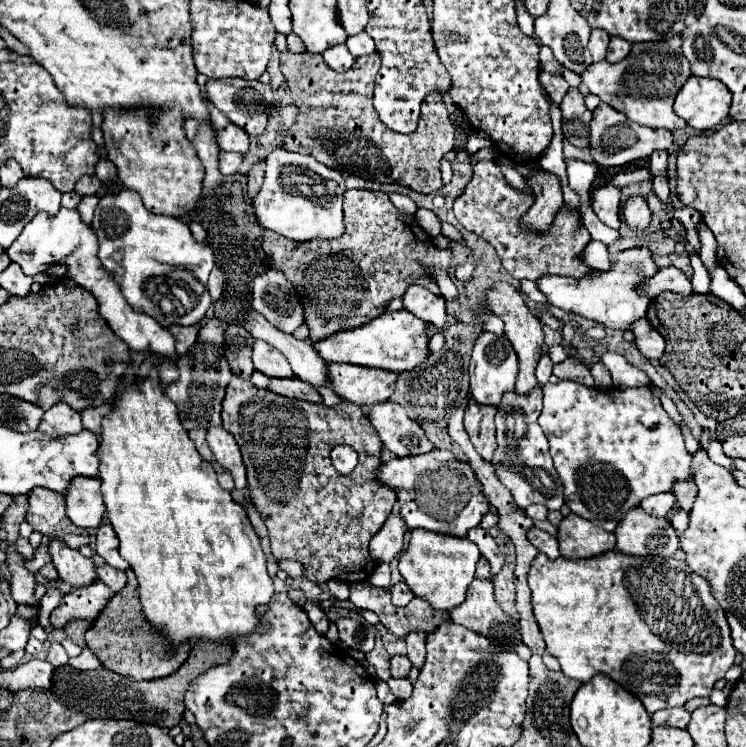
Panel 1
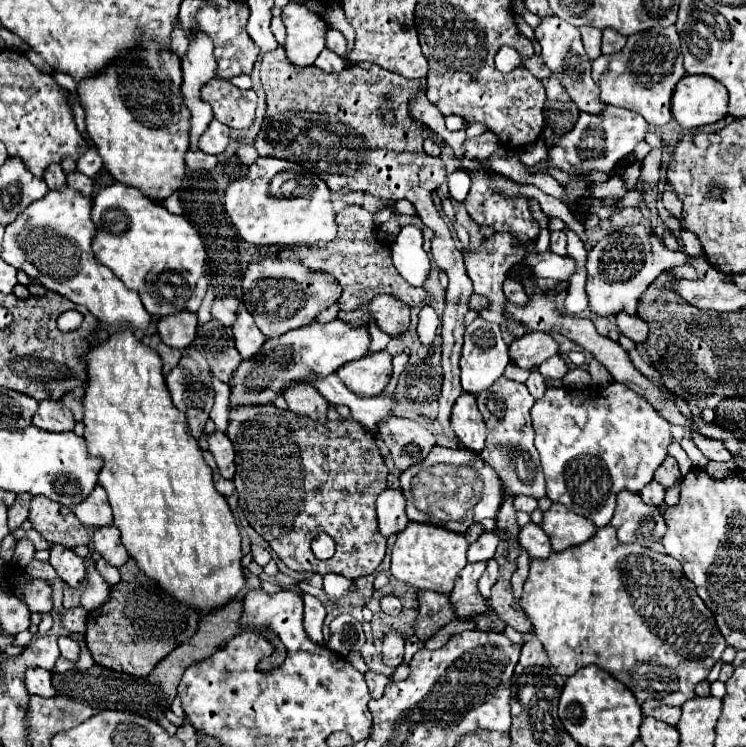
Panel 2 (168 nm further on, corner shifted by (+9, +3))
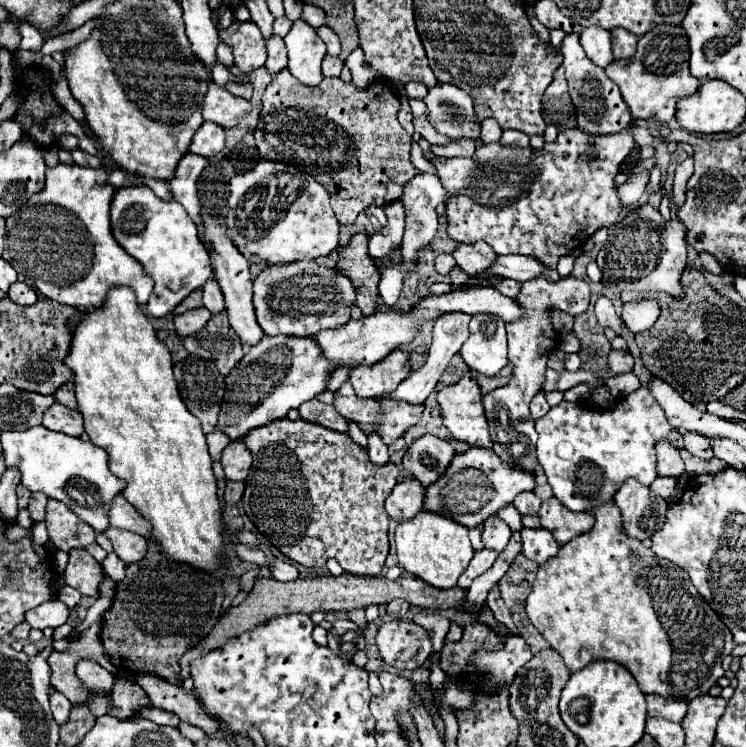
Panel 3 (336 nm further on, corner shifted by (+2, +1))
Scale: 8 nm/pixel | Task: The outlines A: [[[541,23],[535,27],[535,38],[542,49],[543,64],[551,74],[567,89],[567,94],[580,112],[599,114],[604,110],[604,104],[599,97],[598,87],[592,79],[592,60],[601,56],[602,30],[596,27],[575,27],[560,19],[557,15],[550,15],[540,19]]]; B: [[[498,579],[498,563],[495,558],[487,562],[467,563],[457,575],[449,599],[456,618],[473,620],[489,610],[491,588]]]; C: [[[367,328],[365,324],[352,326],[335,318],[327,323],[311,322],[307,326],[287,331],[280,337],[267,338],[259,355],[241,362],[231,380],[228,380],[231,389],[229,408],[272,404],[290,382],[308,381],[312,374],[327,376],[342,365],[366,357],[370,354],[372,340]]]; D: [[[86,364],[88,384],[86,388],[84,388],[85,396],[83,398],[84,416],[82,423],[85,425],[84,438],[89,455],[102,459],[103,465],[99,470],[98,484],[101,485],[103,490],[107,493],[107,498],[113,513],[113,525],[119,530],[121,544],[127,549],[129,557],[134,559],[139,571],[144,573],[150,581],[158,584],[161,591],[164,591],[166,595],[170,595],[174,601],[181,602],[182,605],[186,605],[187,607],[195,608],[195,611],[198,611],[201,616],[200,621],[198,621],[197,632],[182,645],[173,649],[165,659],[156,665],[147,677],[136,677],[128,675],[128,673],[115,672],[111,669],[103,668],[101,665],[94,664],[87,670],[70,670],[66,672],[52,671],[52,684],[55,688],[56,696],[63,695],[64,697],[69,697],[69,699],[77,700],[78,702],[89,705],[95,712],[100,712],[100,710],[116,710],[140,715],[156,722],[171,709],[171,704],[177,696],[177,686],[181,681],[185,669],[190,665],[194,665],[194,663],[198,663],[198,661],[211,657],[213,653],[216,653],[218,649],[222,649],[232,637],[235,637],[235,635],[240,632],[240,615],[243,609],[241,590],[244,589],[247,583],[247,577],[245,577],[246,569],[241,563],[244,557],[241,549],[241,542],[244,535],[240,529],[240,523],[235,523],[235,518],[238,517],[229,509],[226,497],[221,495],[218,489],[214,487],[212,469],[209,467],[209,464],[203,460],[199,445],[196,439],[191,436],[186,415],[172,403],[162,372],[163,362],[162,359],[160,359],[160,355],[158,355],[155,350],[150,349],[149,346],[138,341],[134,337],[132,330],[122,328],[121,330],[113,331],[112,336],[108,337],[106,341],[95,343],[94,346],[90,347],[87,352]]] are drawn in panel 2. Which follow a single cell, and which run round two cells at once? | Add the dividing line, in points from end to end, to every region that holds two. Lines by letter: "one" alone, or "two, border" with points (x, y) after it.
A: two, border (578, 28), (584, 51), (591, 60)
B: two, border (486, 562), (484, 570), (477, 581), (477, 587), (478, 591), (487, 600)
C: one
D: two, border (240, 597), (237, 596), (226, 604), (201, 615)

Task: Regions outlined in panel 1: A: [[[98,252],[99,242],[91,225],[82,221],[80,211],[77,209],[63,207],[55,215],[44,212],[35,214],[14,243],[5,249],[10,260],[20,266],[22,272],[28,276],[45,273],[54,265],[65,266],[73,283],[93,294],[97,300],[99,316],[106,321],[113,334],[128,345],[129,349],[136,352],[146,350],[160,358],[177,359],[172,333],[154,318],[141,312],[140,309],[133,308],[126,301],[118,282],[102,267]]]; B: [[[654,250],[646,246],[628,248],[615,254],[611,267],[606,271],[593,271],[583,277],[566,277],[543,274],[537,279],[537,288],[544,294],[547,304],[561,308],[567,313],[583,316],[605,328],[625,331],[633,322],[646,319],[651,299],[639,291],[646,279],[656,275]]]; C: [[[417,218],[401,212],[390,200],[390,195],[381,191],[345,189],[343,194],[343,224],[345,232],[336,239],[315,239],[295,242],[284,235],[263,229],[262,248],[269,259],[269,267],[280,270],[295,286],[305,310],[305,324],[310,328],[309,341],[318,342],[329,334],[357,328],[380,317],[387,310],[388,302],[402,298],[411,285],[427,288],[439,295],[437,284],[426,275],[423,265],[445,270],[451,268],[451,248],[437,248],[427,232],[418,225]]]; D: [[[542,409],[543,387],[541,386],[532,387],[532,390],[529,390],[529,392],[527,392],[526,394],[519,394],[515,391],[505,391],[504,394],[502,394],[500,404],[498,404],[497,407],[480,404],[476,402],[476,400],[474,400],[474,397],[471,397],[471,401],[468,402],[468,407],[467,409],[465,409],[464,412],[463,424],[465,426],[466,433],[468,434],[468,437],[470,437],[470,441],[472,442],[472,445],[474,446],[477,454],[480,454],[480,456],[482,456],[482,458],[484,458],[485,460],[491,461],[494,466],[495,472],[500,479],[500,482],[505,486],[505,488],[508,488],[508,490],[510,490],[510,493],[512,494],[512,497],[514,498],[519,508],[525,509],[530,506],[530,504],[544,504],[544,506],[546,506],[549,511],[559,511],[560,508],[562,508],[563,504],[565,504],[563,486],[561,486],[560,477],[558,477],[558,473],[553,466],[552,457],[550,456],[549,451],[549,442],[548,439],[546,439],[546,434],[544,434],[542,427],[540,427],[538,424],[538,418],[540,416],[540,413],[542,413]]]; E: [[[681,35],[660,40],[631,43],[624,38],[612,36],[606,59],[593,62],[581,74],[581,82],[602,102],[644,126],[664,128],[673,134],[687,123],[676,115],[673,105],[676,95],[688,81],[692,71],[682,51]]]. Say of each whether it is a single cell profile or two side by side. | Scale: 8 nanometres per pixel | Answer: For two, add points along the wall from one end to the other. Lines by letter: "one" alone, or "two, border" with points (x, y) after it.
A: one
B: one
C: one
D: two, border (497, 407), (493, 417), (496, 447), (491, 460)
E: two, border (632, 43), (625, 57), (614, 62), (604, 59)

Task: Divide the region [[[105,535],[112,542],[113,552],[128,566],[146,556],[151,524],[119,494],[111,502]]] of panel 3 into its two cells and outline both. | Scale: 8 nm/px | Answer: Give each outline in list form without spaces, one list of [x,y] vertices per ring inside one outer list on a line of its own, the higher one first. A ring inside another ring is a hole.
[[[121,494],[117,495],[111,502],[109,526],[142,535],[146,540],[152,536],[150,522],[139,511],[135,510],[133,505],[126,501]]]
[[[109,526],[105,535],[112,542],[113,552],[128,566],[146,556],[149,540],[142,535]]]

